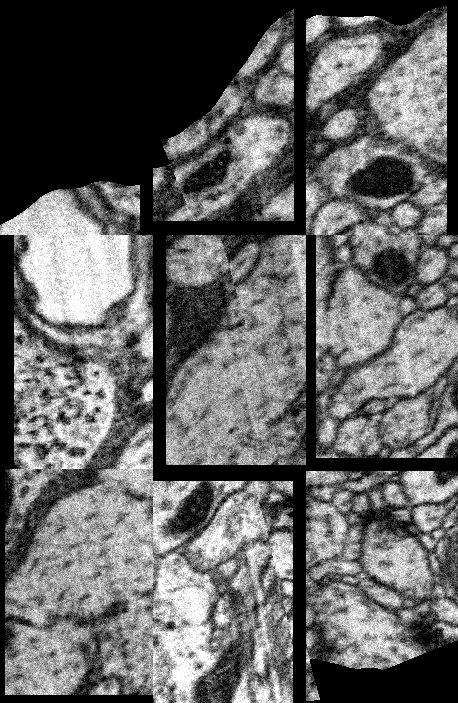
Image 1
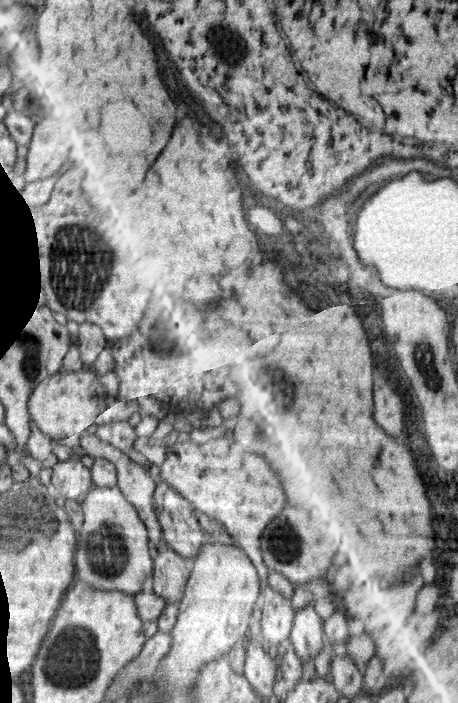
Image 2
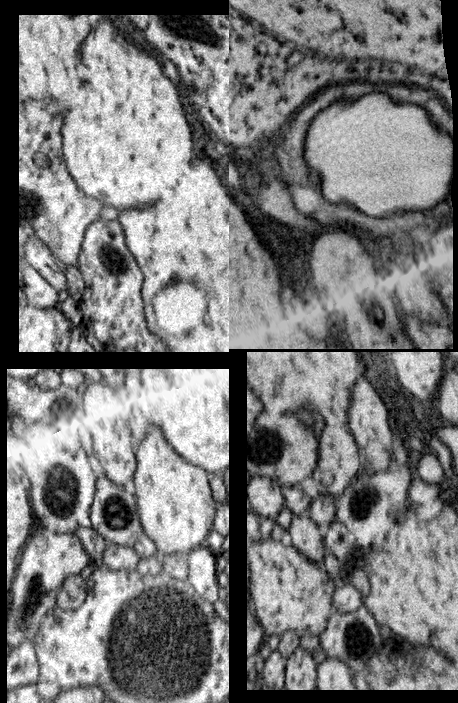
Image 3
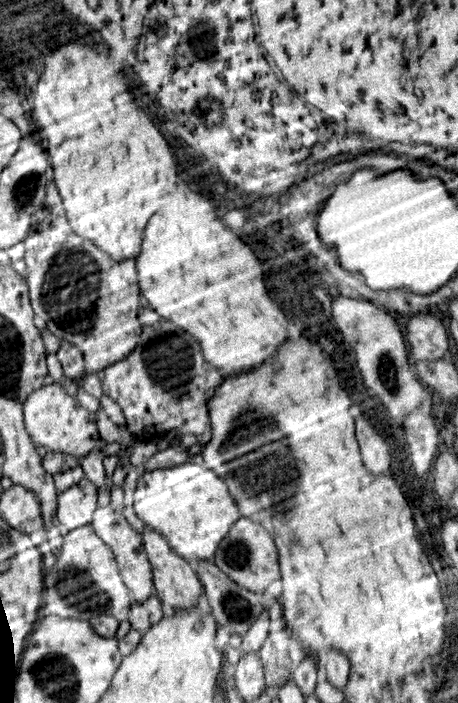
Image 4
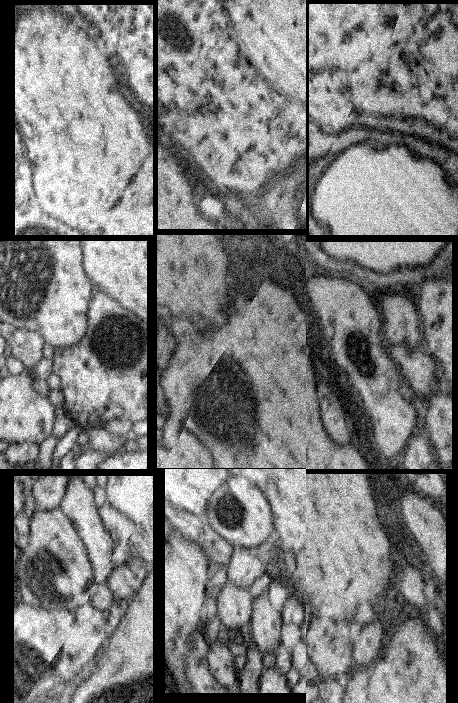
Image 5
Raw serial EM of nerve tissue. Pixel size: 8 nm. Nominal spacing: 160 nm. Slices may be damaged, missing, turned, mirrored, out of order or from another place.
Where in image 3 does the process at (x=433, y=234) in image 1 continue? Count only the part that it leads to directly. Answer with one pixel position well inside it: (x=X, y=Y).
(x=304, y=534)

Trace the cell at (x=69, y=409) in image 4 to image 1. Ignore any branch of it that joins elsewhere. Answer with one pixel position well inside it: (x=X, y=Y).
(x=313, y=530)

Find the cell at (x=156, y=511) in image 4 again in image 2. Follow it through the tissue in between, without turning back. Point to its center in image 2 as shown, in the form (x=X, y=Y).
(x=244, y=494)

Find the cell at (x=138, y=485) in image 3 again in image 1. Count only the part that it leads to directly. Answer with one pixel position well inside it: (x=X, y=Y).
(x=425, y=342)

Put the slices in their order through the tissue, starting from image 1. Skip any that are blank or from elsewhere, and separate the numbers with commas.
1, 3, 2, 5, 4

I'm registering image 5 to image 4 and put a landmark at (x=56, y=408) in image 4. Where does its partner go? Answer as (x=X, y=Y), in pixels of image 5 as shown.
(x=3, y=403)

